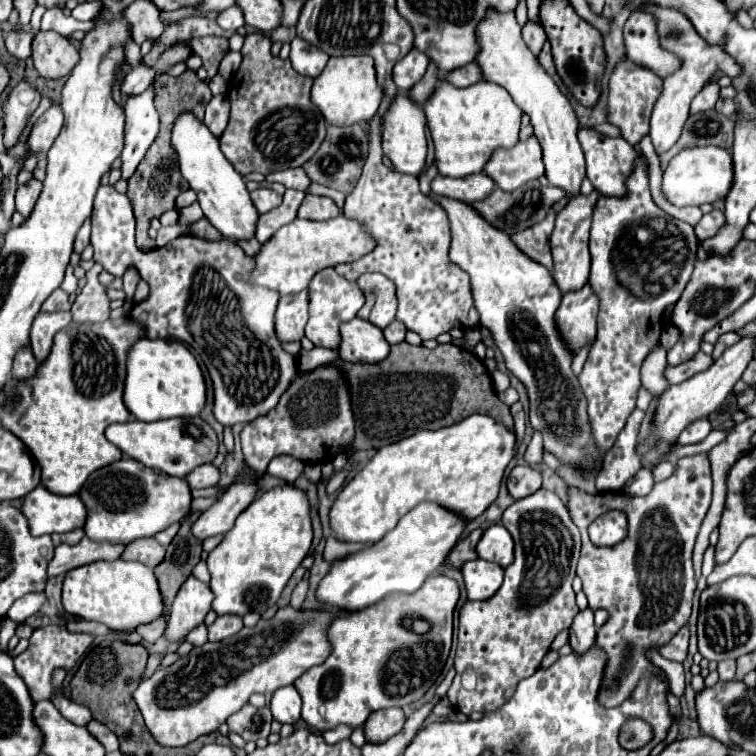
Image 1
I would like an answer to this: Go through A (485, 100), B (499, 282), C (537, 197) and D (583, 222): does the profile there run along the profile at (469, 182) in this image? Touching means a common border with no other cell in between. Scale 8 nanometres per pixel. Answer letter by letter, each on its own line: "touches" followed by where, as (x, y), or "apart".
A: touches (459, 177)
B: touches (451, 198)
C: touches (484, 198)
D: apart

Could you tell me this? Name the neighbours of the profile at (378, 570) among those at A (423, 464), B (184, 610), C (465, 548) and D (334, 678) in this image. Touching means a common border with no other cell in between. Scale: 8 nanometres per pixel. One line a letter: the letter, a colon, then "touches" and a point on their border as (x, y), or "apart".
A: touches (414, 507)
B: apart
C: touches (449, 552)
D: touches (391, 594)

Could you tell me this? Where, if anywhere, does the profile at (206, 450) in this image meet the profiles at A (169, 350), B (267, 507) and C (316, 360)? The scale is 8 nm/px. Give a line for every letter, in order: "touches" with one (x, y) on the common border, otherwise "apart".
A: touches (163, 418)
B: apart
C: apart

